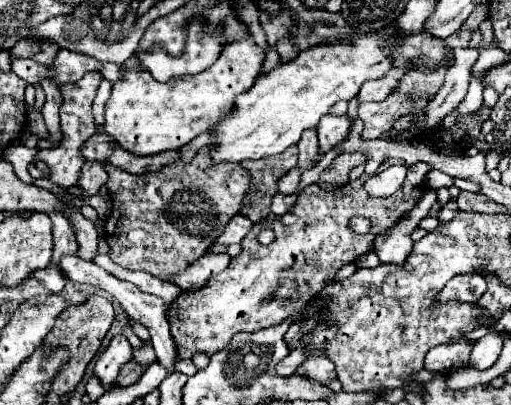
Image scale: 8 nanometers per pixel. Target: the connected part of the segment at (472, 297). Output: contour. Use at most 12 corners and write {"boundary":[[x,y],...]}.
{"boundary":[[460,274],[436,300],[478,302],[486,290],[482,274]]}

